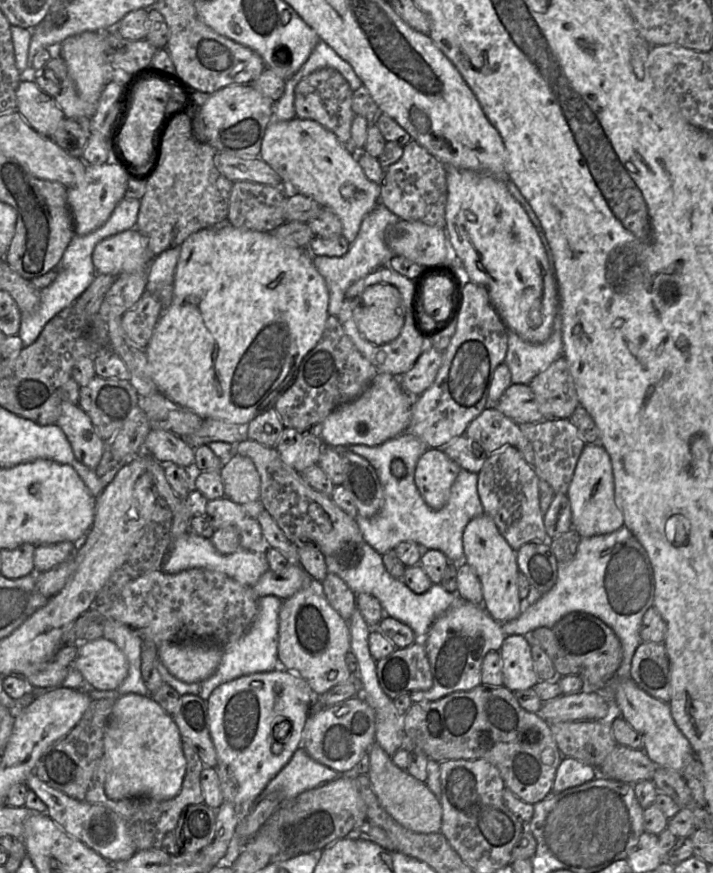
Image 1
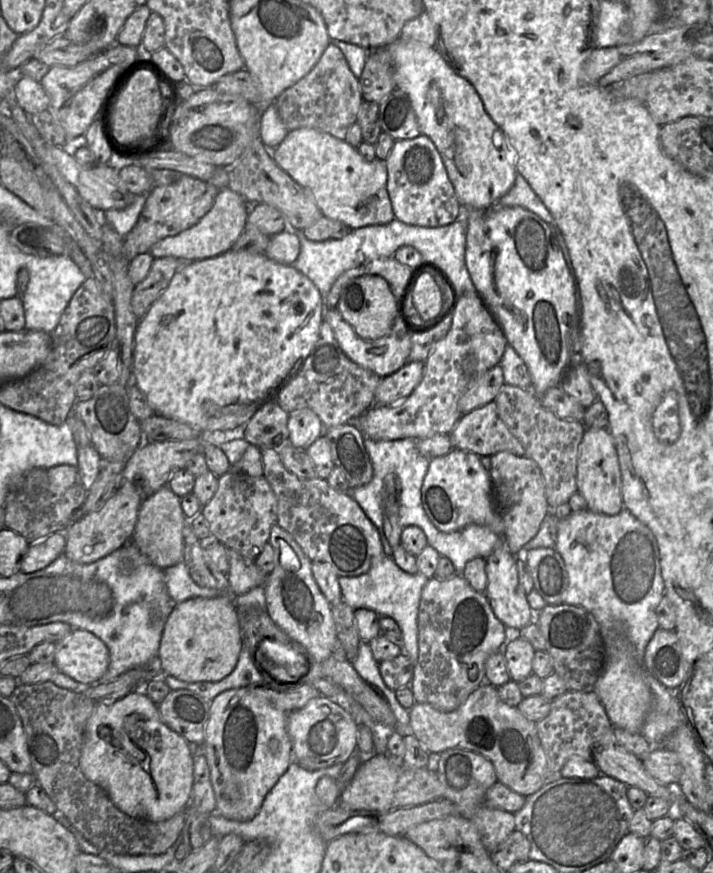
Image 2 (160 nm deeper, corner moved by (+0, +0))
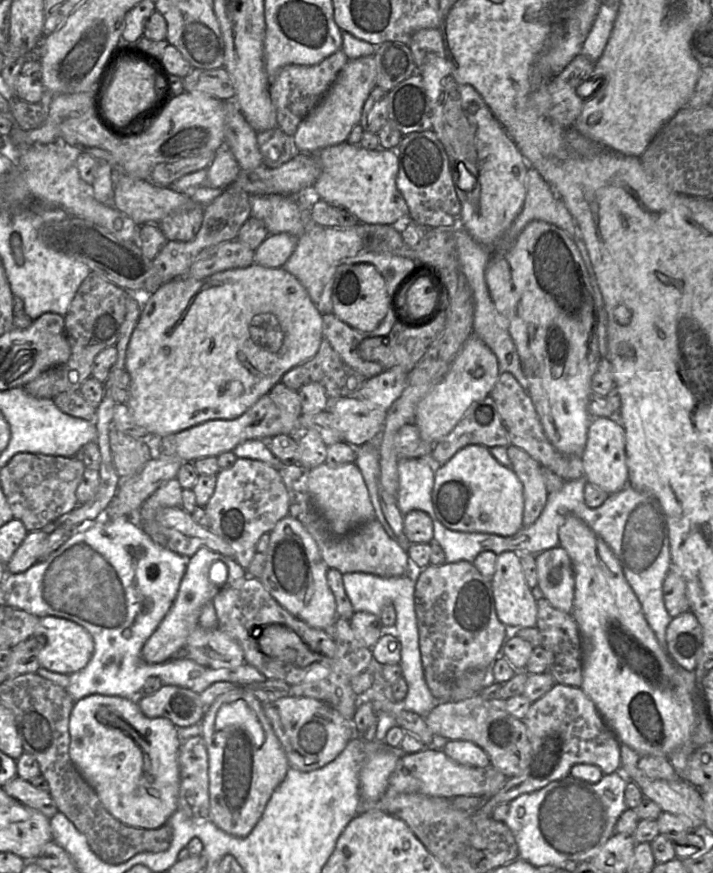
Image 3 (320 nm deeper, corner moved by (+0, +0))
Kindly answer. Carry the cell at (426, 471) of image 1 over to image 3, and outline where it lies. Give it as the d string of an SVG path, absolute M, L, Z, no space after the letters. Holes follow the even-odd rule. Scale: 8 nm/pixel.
M468 445L445 464L435 466L432 503L437 519L453 531L512 536L523 527L521 481L511 468L500 464L481 445Z

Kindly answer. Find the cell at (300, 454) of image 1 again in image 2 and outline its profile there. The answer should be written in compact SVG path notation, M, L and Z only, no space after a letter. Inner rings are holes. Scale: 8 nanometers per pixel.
M309 408L289 413L289 443L298 449L307 450L324 433L320 418Z

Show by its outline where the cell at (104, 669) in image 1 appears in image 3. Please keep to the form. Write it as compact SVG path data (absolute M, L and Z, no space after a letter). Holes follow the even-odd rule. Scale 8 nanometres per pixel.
M40 617L32 637L41 644L38 654L40 666L63 675L71 675L86 667L94 652L94 641L91 634L81 625L65 618Z

